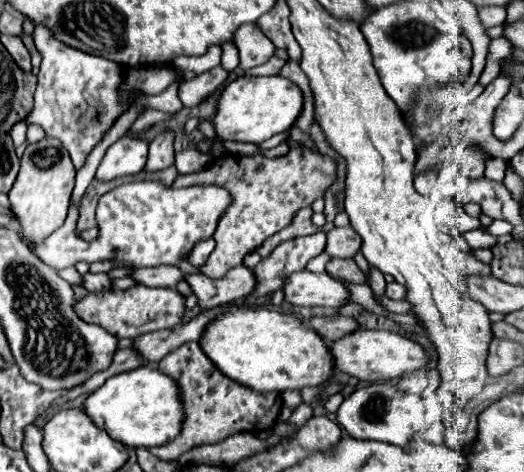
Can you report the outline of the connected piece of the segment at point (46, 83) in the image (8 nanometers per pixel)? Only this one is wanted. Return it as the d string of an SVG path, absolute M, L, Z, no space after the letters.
M36 27L34 45L42 53L42 65L34 93L34 109L26 123L36 123L46 131L48 137L60 139L68 149L74 167L80 169L90 151L114 127L118 117L134 105L140 91L130 89L128 99L124 101L120 95L124 85L124 69L118 63L82 51L72 51L70 47L56 43L56 39L52 39L44 27Z

